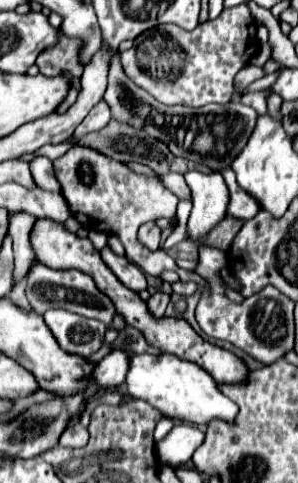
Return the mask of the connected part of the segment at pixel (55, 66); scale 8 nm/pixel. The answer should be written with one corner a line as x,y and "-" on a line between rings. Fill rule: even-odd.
59,31
59,41
53,45
53,49
43,49
35,65
39,67
39,73
45,77
57,77
65,73
69,73
71,77
81,77
83,73
83,63
79,59
81,49
83,41
71,39

